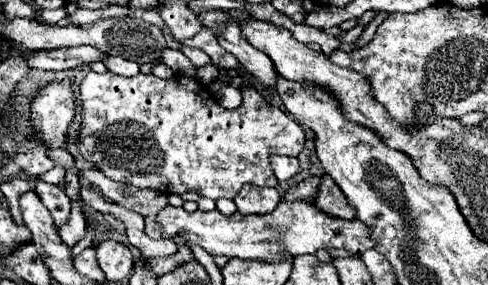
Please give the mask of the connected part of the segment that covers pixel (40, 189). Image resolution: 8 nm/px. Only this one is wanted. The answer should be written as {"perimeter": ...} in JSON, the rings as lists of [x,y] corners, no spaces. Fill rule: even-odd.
{"perimeter":[[[24,176],[24,180],[30,180],[36,184],[36,194],[40,196],[42,204],[50,210],[50,214],[54,218],[54,226],[56,228],[64,226],[70,216],[70,198],[64,194],[64,190],[40,180],[38,176]]]}

